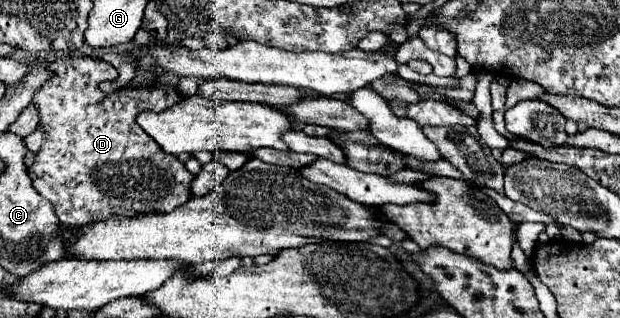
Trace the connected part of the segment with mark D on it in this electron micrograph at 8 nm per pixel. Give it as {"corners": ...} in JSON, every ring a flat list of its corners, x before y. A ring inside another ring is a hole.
{"corners":[[89,57,55,59,49,63,49,71,53,71,53,77,35,91,31,101,31,105,35,105,39,111,39,127,45,129,45,141,35,153,35,161,29,167,29,177,39,195,55,205,61,225,79,227,105,221,111,215,135,217,139,213,171,213,191,199,193,175,177,157,163,153,137,125,139,113,161,113,181,103,183,95,177,89,163,89,157,83,149,83,147,87,121,87,107,95,99,89,99,83,105,79,115,81,117,71,111,63]]}

